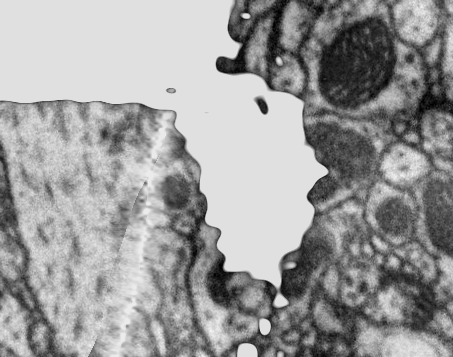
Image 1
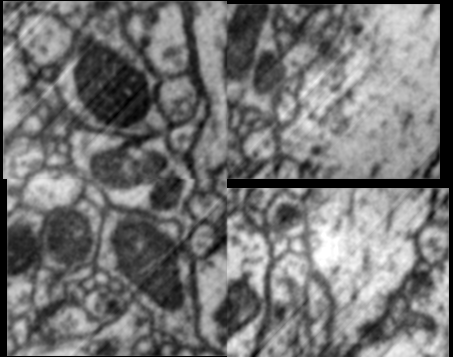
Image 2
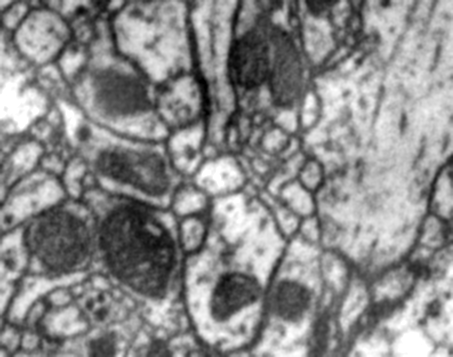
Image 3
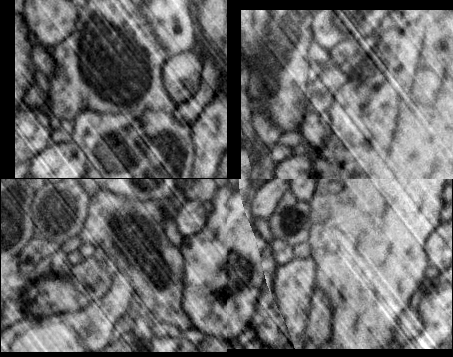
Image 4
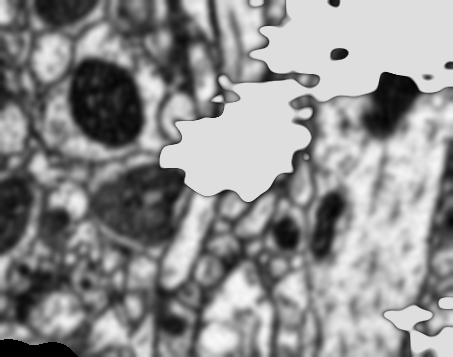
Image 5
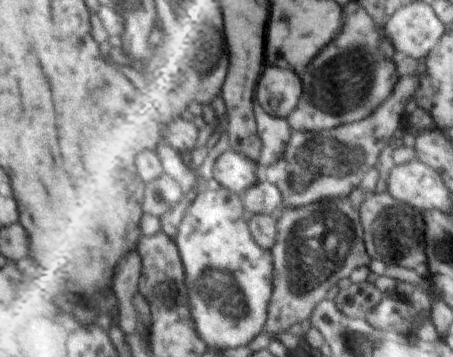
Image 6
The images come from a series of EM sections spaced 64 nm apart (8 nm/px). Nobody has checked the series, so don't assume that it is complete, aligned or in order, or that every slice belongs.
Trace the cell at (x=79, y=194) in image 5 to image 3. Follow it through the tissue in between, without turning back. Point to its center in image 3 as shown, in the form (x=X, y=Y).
(x=37, y=192)

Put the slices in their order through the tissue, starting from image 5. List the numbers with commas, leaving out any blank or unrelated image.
5, 1, 4, 2, 6, 3

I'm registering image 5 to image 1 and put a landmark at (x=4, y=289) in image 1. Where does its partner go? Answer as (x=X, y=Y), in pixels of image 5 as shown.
(x=450, y=285)

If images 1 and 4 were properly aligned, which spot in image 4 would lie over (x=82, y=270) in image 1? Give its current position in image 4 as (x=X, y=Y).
(x=369, y=261)

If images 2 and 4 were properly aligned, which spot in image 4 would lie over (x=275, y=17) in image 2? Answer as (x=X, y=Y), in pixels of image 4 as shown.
(x=309, y=44)

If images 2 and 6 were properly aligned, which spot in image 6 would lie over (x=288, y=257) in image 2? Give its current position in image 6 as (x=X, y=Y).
(x=164, y=241)

